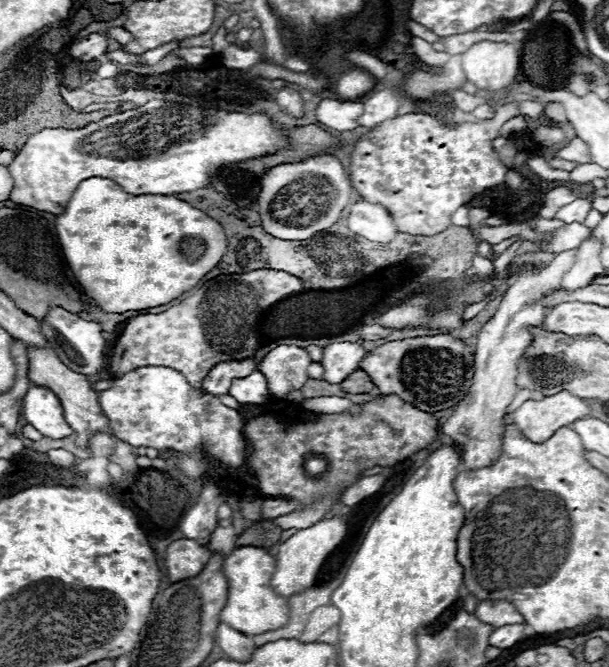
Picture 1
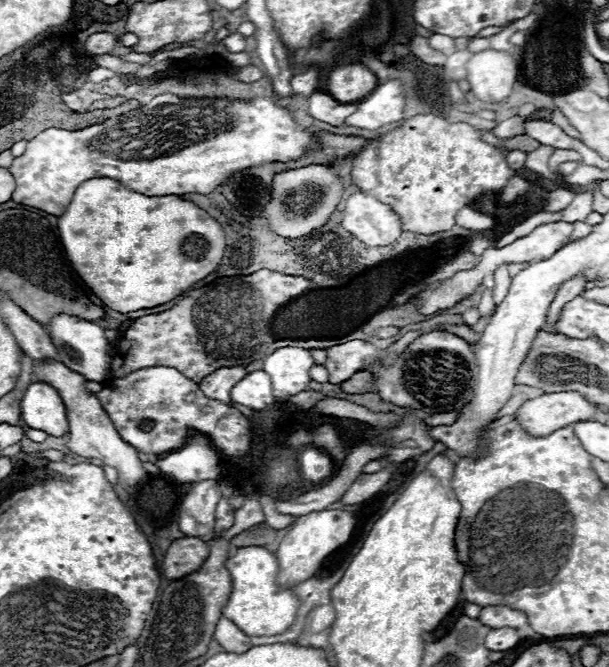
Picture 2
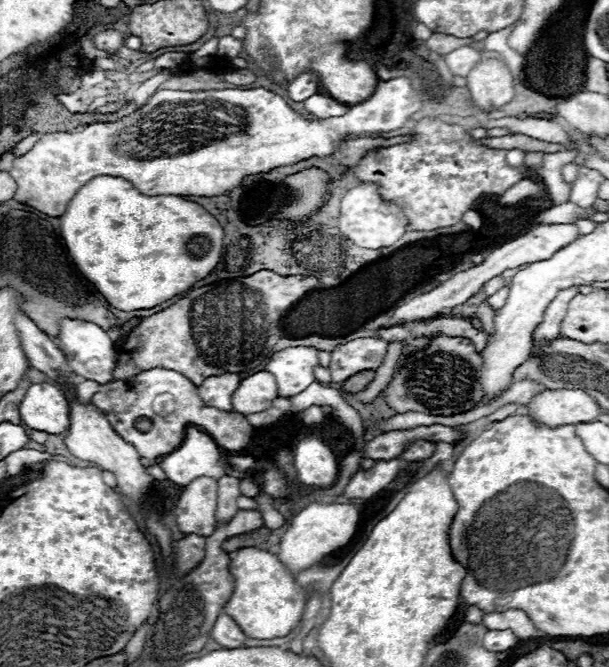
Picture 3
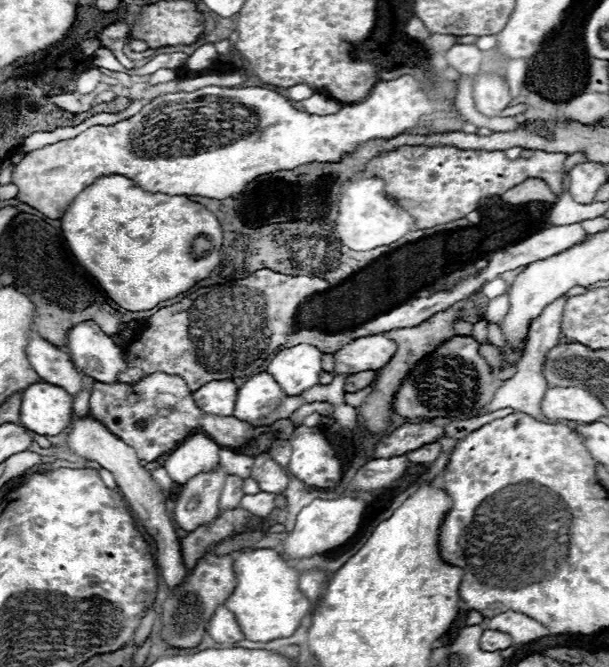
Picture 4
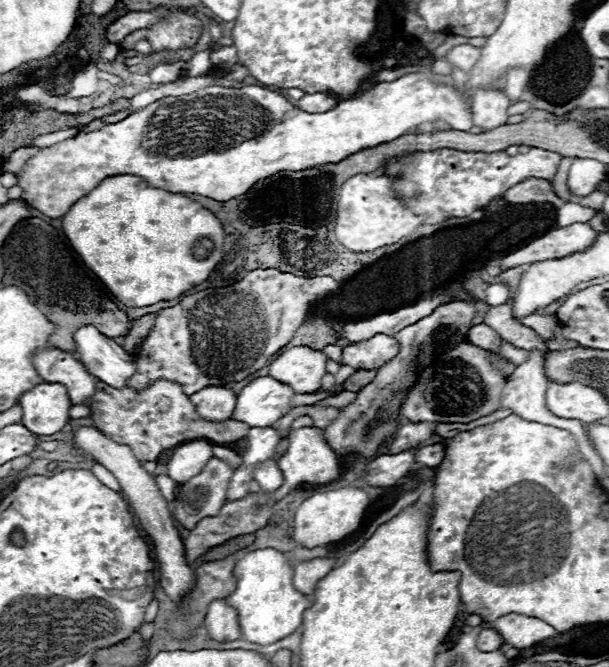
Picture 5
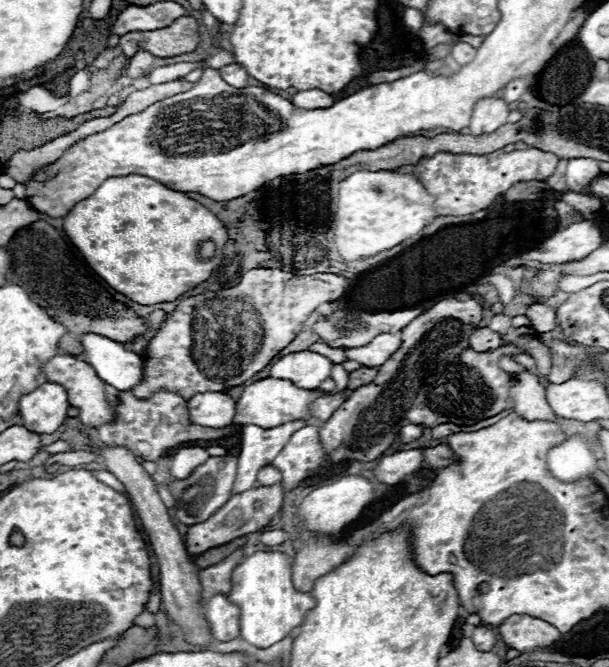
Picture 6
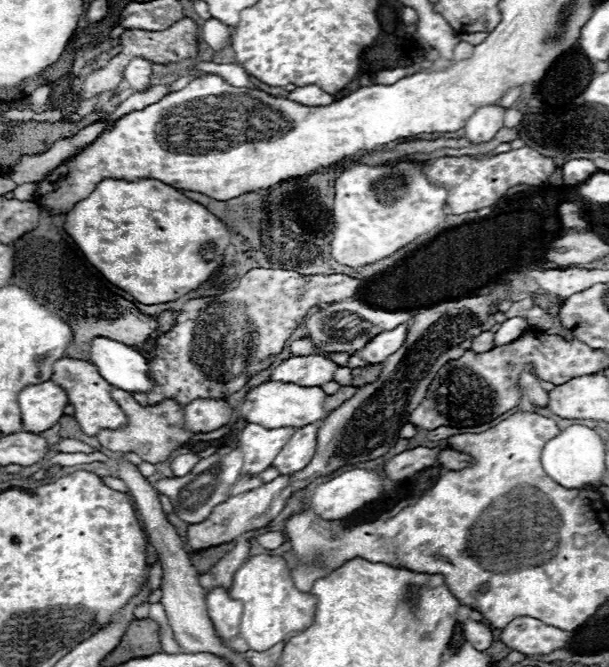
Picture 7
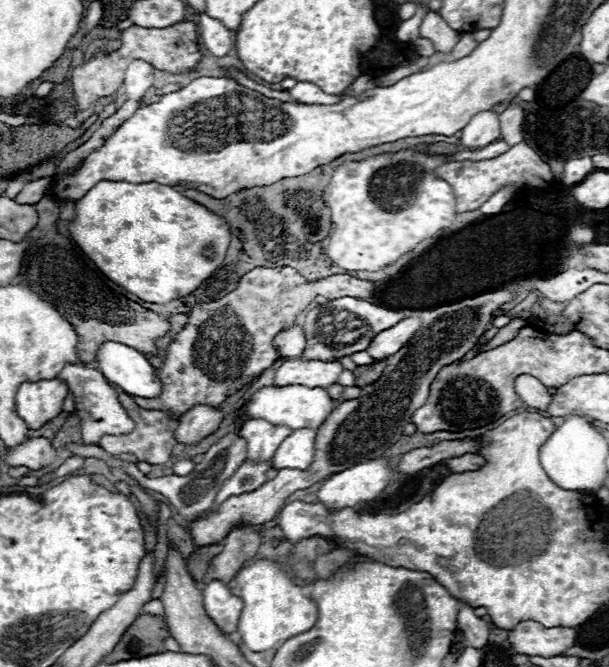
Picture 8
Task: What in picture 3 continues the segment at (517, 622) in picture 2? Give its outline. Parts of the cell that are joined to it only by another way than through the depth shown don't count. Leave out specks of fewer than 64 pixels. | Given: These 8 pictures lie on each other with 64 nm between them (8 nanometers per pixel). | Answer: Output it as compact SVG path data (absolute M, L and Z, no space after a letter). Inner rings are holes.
M504 610L504 612L488 612L482 616L482 624L488 630L512 630L520 640L542 636L540 630L534 628L532 620L522 610Z

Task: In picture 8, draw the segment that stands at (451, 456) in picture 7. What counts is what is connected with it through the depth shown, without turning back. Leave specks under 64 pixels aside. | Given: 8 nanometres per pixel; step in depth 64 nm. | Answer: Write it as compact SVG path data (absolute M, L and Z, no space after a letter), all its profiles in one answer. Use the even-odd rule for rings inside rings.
M462 454L456 458L448 458L444 460L444 464L452 470L452 472L466 472L466 470L476 470L484 464L484 458L478 454Z

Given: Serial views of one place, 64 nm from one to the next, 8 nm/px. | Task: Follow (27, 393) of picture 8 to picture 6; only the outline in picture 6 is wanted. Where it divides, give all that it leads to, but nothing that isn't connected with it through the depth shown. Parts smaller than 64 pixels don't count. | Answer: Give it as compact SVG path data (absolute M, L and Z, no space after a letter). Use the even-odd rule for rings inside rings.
M46 382L20 398L18 408L22 414L22 426L36 434L52 434L68 418L68 406L66 388Z

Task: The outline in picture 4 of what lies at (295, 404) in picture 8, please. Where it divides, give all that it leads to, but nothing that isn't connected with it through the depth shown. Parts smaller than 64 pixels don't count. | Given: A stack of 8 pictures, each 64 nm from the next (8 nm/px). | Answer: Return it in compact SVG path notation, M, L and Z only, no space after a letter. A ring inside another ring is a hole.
M260 372L238 388L234 416L252 424L254 420L270 414L284 398L286 394L276 384L274 376L268 372Z

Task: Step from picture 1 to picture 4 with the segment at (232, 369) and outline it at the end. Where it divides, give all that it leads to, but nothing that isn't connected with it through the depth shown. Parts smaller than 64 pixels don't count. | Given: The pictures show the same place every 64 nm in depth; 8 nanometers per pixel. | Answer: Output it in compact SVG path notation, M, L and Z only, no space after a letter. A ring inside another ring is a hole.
M232 378L212 380L194 392L196 404L204 408L204 412L212 412L218 416L232 416L236 402L236 384Z

